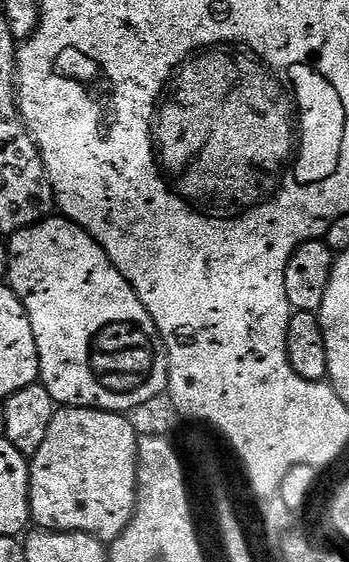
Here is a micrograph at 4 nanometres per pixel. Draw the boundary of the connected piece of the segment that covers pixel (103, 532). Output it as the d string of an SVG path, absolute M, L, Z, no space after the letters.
M58 407L53 413L53 421L47 430L47 438L43 438L43 446L31 457L29 466L29 514L34 525L54 532L86 532L102 544L112 545L123 530L127 530L133 521L133 511L137 508L137 441L139 432L133 429L132 419L126 418L120 412L100 412L97 408L66 408Z

